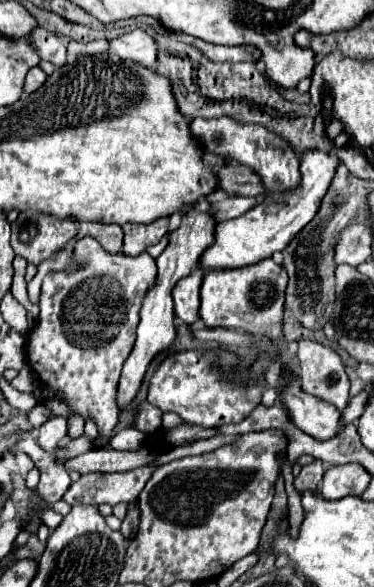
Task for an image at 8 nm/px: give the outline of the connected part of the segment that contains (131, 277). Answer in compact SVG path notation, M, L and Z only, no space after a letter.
M90 236L76 242L74 258L80 270L50 272L44 276L40 292L40 320L28 334L28 364L32 366L42 384L50 386L50 390L54 392L64 394L66 400L46 402L54 416L68 418L70 412L74 412L82 414L84 418L94 418L100 434L110 436L120 414L116 404L116 388L122 364L130 356L130 350L134 346L142 298L146 296L146 290L150 290L156 282L156 262L150 254L138 254L134 258L124 254L108 254Z

